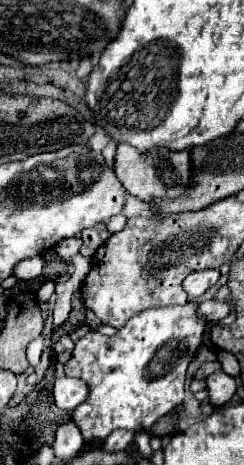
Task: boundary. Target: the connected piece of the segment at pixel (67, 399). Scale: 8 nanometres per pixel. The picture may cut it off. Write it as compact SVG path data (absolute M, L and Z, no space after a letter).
M59 377L53 387L55 405L63 411L73 411L77 405L81 405L89 395L89 387L83 379L73 377Z

